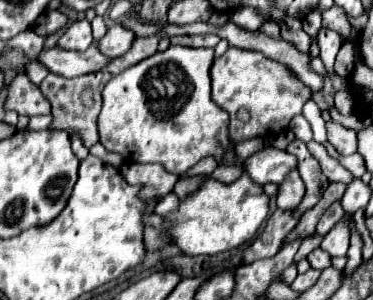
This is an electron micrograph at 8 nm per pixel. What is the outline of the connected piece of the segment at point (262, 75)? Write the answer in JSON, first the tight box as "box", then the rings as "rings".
{"box":[211,47,311,164],"rings":[[[229,47],[223,57],[217,57],[211,67],[213,101],[229,114],[231,145],[224,155],[223,164],[235,159],[235,145],[253,137],[277,135],[287,129],[289,121],[301,113],[305,101],[311,97],[309,87],[293,79],[285,65],[261,55],[259,51],[241,51]]]}

